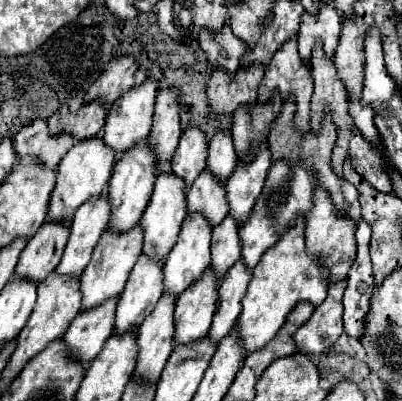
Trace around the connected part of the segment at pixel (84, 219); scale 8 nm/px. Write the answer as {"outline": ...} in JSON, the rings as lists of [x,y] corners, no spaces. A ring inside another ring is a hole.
{"outline":[[[93,196],[87,204],[79,206],[73,222],[71,222],[71,236],[65,248],[65,254],[55,268],[59,274],[79,276],[83,268],[91,260],[91,252],[99,242],[101,232],[107,228],[111,216],[111,204],[107,196]]]}

